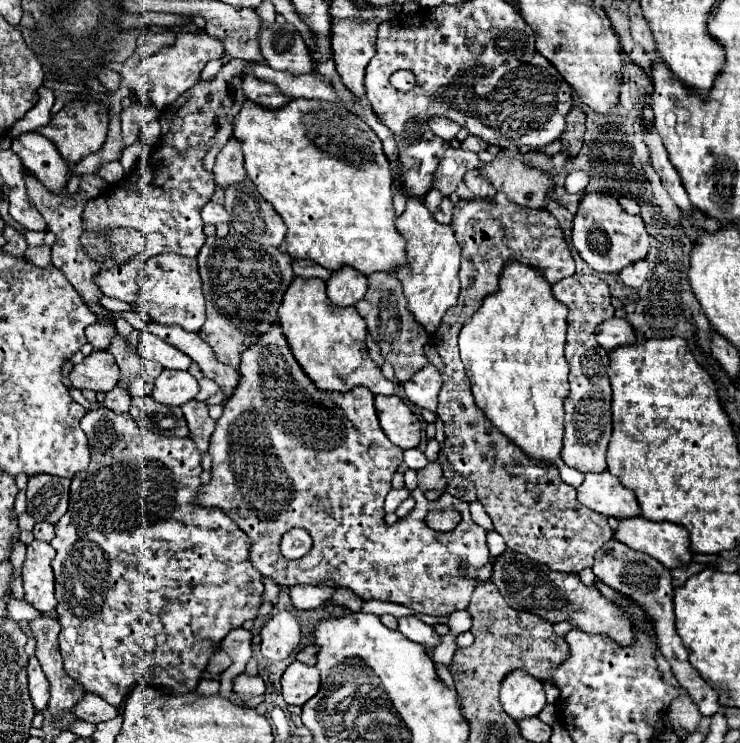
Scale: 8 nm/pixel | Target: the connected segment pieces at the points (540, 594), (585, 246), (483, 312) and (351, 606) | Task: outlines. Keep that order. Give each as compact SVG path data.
M506 550L494 562L492 582L498 586L506 604L510 608L516 608L518 612L532 612L532 614L540 616L542 620L548 620L550 624L566 620L574 628L578 628L586 634L604 634L610 640L614 640L616 644L622 644L626 648L634 644L632 620L626 618L614 602L604 598L596 590L596 586L584 586L580 582L578 574L552 572L544 564L534 562L532 558L528 558L524 554L516 554L512 550Z
M588 192L580 200L580 208L572 222L572 244L582 260L596 272L620 272L632 262L646 258L648 232L640 216L628 214L614 196Z
M510 260L504 264L500 272L498 290L486 296L480 308L464 322L460 332L460 358L466 366L466 374L472 382L472 394L476 404L484 410L488 420L506 434L518 448L522 448L532 460L542 460L560 470L560 478L578 488L584 482L584 474L568 468L560 460L562 436L564 436L564 398L568 396L568 362L564 358L566 344L566 316L568 308L558 302L552 294L552 286L544 280L544 276L518 260Z
M338 588L338 590L332 594L330 602L332 602L332 604L338 604L338 606L346 606L350 612L360 612L360 606L362 606L362 600L360 600L354 592L350 592L350 590L346 590L346 588Z

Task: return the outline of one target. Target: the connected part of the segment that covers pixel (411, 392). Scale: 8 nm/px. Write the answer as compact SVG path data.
M428 364L418 374L414 374L412 380L404 384L406 398L416 404L418 408L426 408L430 412L436 412L438 406L438 392L442 386L442 378L436 366Z

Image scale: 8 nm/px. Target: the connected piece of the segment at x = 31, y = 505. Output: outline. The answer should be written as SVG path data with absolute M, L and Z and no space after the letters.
M36 474L28 478L28 514L36 522L50 522L56 524L68 510L68 490L70 480Z

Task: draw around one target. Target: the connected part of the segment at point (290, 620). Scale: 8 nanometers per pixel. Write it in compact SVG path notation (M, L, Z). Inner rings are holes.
M274 612L260 630L264 658L278 662L296 650L300 642L300 628L290 612Z

